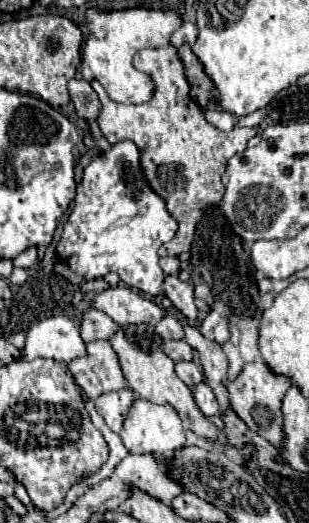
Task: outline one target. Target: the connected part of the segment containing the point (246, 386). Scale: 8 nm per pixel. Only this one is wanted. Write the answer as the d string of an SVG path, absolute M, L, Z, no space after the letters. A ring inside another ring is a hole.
M256 361L256 363L248 363L244 365L242 373L228 383L228 393L230 393L230 403L232 409L236 411L236 415L250 427L254 429L260 437L268 439L274 447L282 447L284 443L284 429L282 429L282 397L286 395L288 387L292 385L292 381L286 375L276 375L274 371L270 371L270 367L264 361Z

